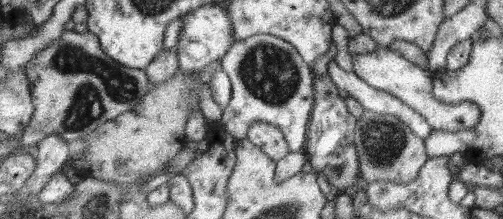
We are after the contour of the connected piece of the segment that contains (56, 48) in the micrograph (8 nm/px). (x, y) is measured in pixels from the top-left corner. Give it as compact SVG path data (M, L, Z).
M65 30L63 35L36 55L26 67L30 79L35 111L23 134L20 151L39 146L52 133L62 135L69 143L88 136L92 128L108 123L135 109L155 86L148 73L121 65L102 48L97 34L77 34Z

